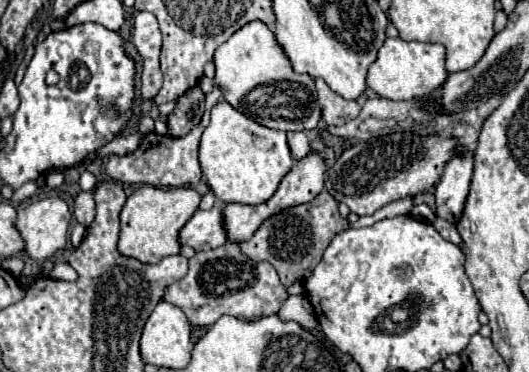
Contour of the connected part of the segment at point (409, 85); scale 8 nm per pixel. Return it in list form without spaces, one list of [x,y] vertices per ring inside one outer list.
[[[387,39],[379,49],[377,61],[369,67],[367,85],[385,99],[409,101],[417,97],[429,97],[437,93],[447,81],[449,73],[445,69],[445,47],[441,43],[419,43],[403,39]]]

